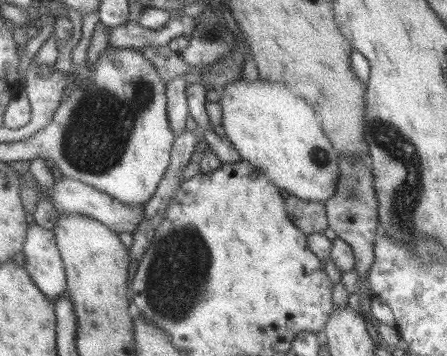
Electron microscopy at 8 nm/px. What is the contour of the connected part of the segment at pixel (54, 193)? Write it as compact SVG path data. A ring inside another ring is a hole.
M29 174L28 177L19 175L18 181L20 181L20 188L22 188L22 185L32 185L32 189L36 189L36 196L38 196L38 198L50 199L50 203L54 205L54 209L56 209L58 215L66 213L84 214L87 217L96 219L96 221L104 224L104 226L108 227L116 234L119 234L120 232L132 234L135 231L136 226L144 220L143 205L122 203L111 196L108 196L108 194L104 194L103 192L100 192L100 190L92 188L92 186L74 180L74 178L68 176L60 174L60 178L56 178L56 182L52 184L52 188L50 188L48 192L44 192L44 188L40 188L40 185L36 182L36 178L34 178L32 174Z

